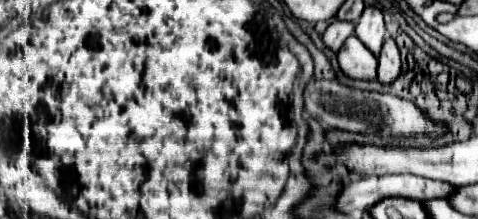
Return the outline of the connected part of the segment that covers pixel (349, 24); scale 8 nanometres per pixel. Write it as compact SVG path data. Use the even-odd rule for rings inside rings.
M334 19L328 29L324 31L322 39L326 43L326 47L330 47L332 51L338 51L342 47L342 43L354 33L354 21L340 21L340 19Z

